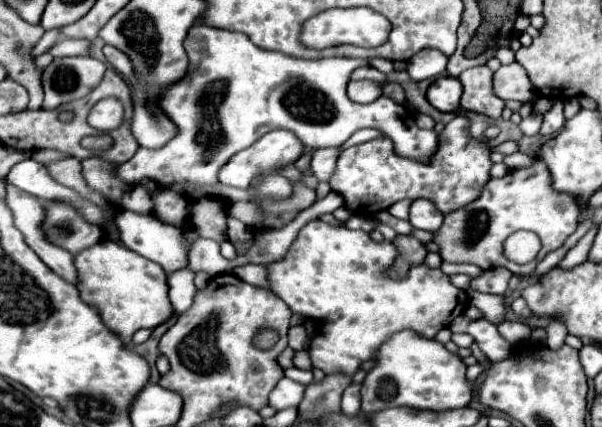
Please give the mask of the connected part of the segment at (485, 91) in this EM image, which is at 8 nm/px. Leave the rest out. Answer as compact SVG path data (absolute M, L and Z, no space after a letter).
M480 65L480 67L466 69L458 77L463 87L461 108L494 119L500 117L504 109L504 101L492 89L492 75L494 73L486 65Z

